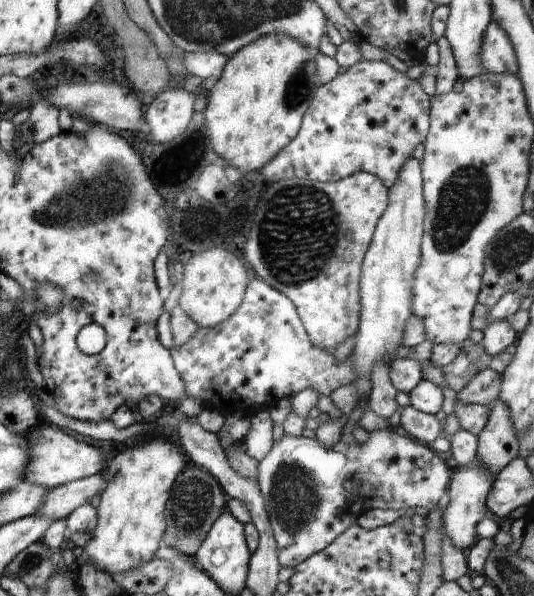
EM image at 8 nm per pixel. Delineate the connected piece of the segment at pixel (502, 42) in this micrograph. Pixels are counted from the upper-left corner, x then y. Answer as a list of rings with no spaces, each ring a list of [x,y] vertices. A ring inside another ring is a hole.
[[[492,20],[483,35],[481,47],[482,65],[486,72],[517,75],[518,64],[515,51],[508,34]]]

